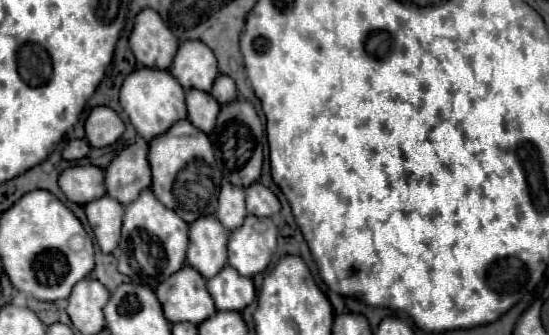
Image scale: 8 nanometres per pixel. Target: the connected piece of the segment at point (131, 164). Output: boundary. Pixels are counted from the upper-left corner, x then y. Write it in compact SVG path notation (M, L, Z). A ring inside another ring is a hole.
M132 144L124 148L106 168L106 194L120 204L130 204L152 184L148 146Z

